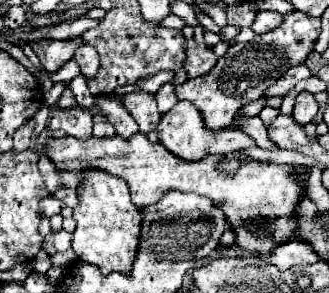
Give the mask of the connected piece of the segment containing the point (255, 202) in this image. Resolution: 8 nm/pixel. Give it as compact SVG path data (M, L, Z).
M142 133L132 135L128 141L118 135L106 139L90 137L86 141L74 137L48 139L44 155L54 163L56 171L70 171L80 175L88 169L100 169L110 175L118 175L128 183L132 203L140 209L156 203L158 197L172 189L210 197L216 205L222 207L222 211L226 211L226 221L236 233L238 247L252 253L274 251L280 243L292 239L298 229L294 207L300 201L302 183L292 175L292 165L274 165L248 159L240 165L234 177L226 177L218 169L220 155L208 155L200 161L188 163L172 155L164 145L150 143Z

